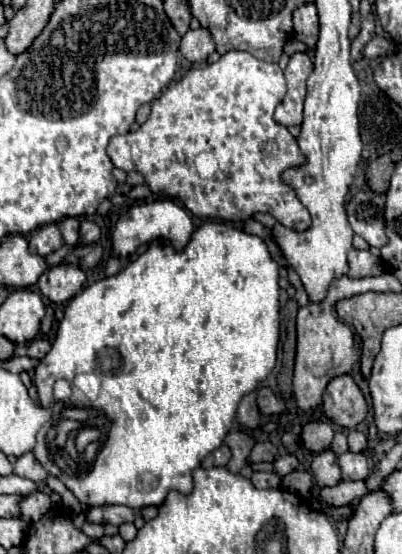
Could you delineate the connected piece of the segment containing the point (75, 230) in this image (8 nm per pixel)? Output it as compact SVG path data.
M64 218L64 220L60 220L58 228L62 232L64 244L78 246L78 242L80 242L80 222L76 218Z

